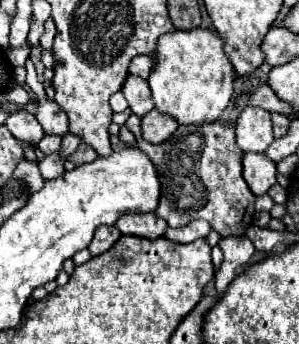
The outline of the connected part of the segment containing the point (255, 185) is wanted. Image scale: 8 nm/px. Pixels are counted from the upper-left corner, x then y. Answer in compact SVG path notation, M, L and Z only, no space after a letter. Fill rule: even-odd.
M263 154L243 156L243 178L255 196L265 194L277 182L277 170L273 160Z

